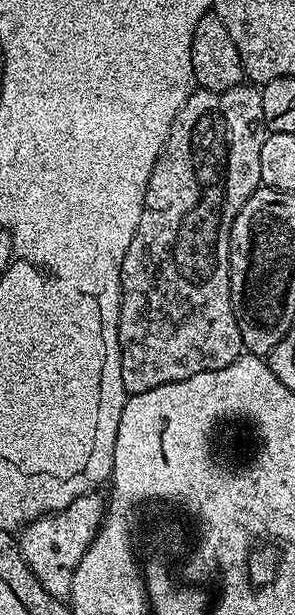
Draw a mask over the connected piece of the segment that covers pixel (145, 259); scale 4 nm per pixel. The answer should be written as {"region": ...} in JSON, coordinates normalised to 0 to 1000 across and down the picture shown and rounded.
{"region":[[[841,135],[749,151],[668,143],[603,180],[556,244],[522,265],[461,380],[407,429],[400,551],[424,641],[508,636],[563,623],[644,616],[644,610],[685,603],[780,597],[831,572],[786,498],[773,397],[807,343],[820,343],[864,307],[885,306],[875,259],[902,211],[881,150]]]}

